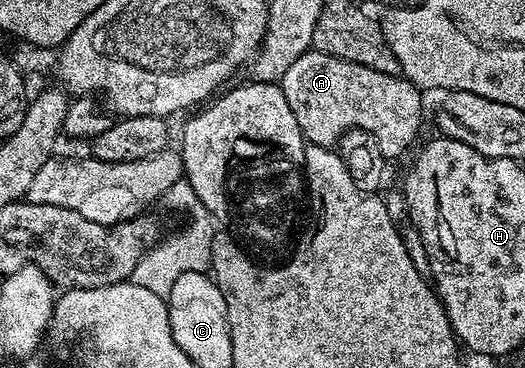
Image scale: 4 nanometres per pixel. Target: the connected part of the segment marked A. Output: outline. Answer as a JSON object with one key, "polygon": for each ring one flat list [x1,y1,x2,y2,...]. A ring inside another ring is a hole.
{"polygon":[[310,50,287,66,279,83,283,98,287,98,287,106,291,106,306,141,318,148,333,148,348,128,362,128,373,135,375,142,379,142,379,150,383,150,386,161,393,162,396,156,403,155,412,146,421,128,422,89,416,88,400,74,383,74,379,70,371,70,371,66,359,66,331,54]]}

